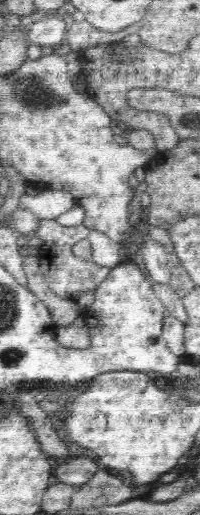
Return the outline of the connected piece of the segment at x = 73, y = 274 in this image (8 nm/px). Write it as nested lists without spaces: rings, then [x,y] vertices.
[[[40,219],[39,226],[32,236],[37,236],[41,239],[41,247],[37,252],[39,258],[39,267],[41,267],[41,274],[45,283],[51,289],[51,292],[55,293],[59,298],[69,299],[73,302],[74,306],[77,304],[78,298],[87,291],[94,291],[100,284],[108,277],[109,272],[97,272],[97,266],[95,266],[95,272],[87,272],[89,268],[93,266],[87,266],[85,259],[81,259],[72,253],[72,248],[80,240],[87,239],[89,236],[90,228],[87,228],[83,224],[79,224],[73,227],[61,226],[57,221],[53,219]]]

